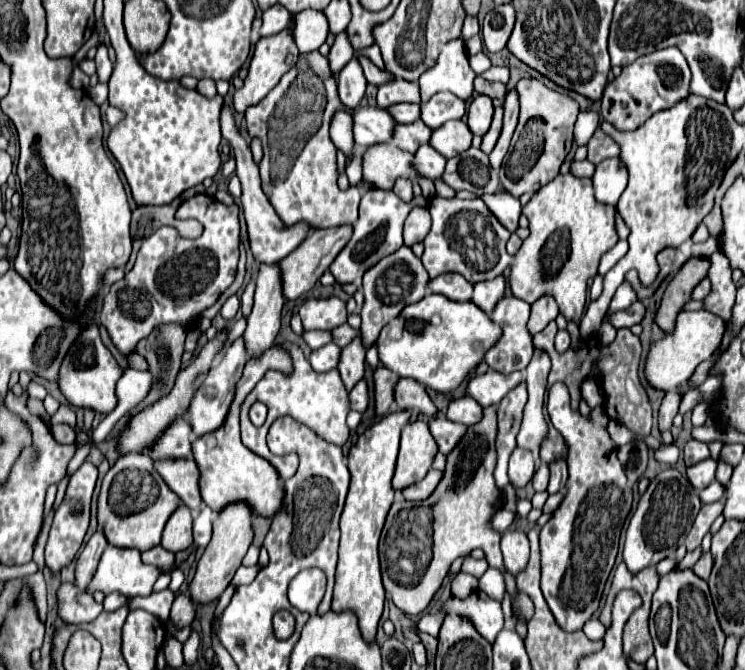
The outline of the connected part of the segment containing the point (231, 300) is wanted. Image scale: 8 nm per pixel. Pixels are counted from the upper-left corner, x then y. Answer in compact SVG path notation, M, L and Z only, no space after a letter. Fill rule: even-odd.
M237 295L230 296L222 306L220 313L225 320L231 320L235 317L240 308L240 299Z

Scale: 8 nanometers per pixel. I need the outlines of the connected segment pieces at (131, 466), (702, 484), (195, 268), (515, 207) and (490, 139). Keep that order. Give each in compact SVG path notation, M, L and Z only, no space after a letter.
M131 451L119 457L105 475L99 493L97 519L111 545L147 551L161 543L161 531L179 505L181 499L167 489L163 479L155 473L153 461L147 459L147 455Z
M703 459L703 461L687 467L687 479L691 481L691 485L697 491L705 489L715 479L715 461L713 459Z
M195 195L193 199L181 203L181 207L175 213L175 219L197 219L203 223L203 235L199 239L183 239L179 237L177 229L173 227L159 227L151 237L147 237L137 253L137 261L133 269L125 275L125 279L111 285L109 293L103 299L101 309L101 325L107 327L109 337L113 345L123 353L129 355L135 345L147 337L153 329L167 325L167 323L179 323L185 325L189 331L197 325L197 315L201 315L205 309L209 309L219 295L233 283L237 273L237 261L239 261L239 207L237 205L223 205L211 195Z
M497 189L495 193L491 195L475 195L471 191L459 191L457 198L459 199L481 199L487 209L499 219L499 223L507 229L507 231L515 231L517 229L517 221L519 221L519 215L521 215L521 205L519 205L519 199L515 199L513 195L509 195L507 191L503 189Z
M497 107L495 109L495 115L493 115L493 123L491 123L489 131L483 135L483 141L481 141L481 151L483 153L491 153L491 149L495 147L497 137L499 137L499 131L501 131L501 121L503 121L503 109Z

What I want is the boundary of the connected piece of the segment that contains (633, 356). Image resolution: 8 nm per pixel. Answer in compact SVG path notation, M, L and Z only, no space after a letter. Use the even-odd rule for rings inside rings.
M551 321L539 335L533 337L533 343L539 347L539 349L545 349L549 351L549 357L553 361L553 367L551 367L551 373L547 379L547 391L553 383L561 381L567 385L567 389L570 394L570 405L574 411L579 410L579 402L581 400L581 383L585 377L595 377L595 379L603 379L601 381L601 389L605 391L607 395L607 405L611 403L615 413L617 413L617 421L621 421L627 429L639 433L639 435L649 435L651 431L651 405L649 405L649 399L647 399L647 393L643 389L643 385L639 383L639 359L641 359L641 343L639 343L639 337L633 335L629 329L619 329L617 331L617 337L611 345L601 345L595 337L589 339L589 341L583 341L581 347L577 351L573 349L567 349L565 353L557 353L555 351L555 345L553 345L553 339L557 335L557 325L555 321Z

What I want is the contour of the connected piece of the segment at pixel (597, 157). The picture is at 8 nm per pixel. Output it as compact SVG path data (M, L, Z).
M597 129L591 137L591 141L587 143L587 159L597 165L601 163L603 159L609 159L609 157L617 157L619 155L619 147L615 147L615 141L605 135L601 129Z

